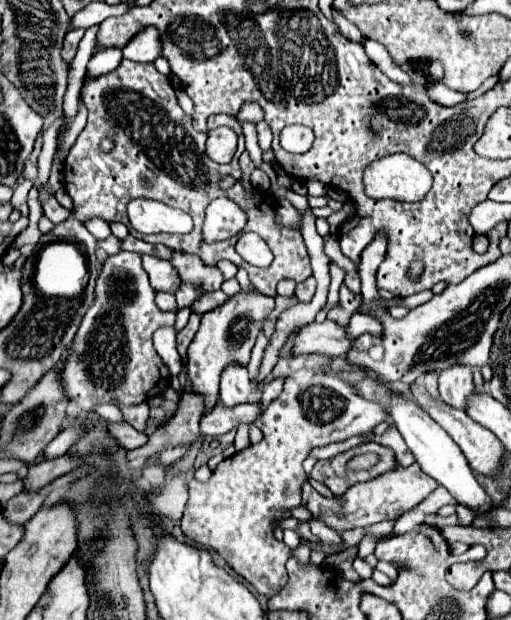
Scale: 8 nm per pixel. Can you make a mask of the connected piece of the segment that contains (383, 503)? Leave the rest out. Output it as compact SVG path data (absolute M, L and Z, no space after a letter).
M414 463L410 467L394 467L392 471L386 471L372 481L356 483L354 487L350 487L344 493L346 503L324 499L308 481L304 481L302 483L302 505L308 507L314 517L322 519L334 531L346 531L346 529L374 525L380 521L398 519L402 513L406 513L412 507L416 507L418 503L422 503L436 487L438 487L438 483L432 477L424 475L424 471L420 471L418 463Z

